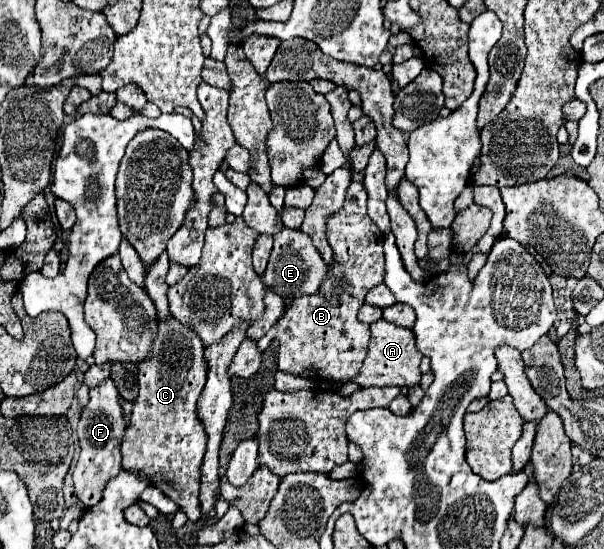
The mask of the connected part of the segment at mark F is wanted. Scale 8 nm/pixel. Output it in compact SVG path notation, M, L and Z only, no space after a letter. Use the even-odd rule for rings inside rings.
M107 378L105 382L89 390L89 402L81 410L77 434L79 434L81 454L73 472L73 484L75 484L77 498L89 508L101 500L101 492L105 490L105 484L109 482L109 478L121 472L119 444L125 434L125 420L119 404L119 392L111 378Z

